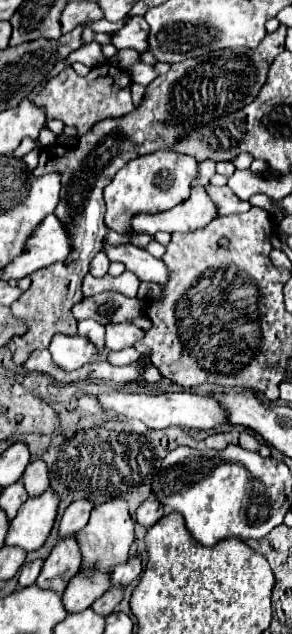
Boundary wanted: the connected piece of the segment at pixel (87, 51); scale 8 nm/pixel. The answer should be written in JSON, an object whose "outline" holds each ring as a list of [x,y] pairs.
{"outline":[[[85,44],[85,46],[81,46],[77,52],[71,52],[65,62],[67,62],[69,66],[75,64],[75,62],[81,62],[81,64],[85,64],[85,66],[89,66],[89,68],[95,68],[97,64],[103,64],[105,58],[103,58],[103,54],[101,54],[101,44]]]}

